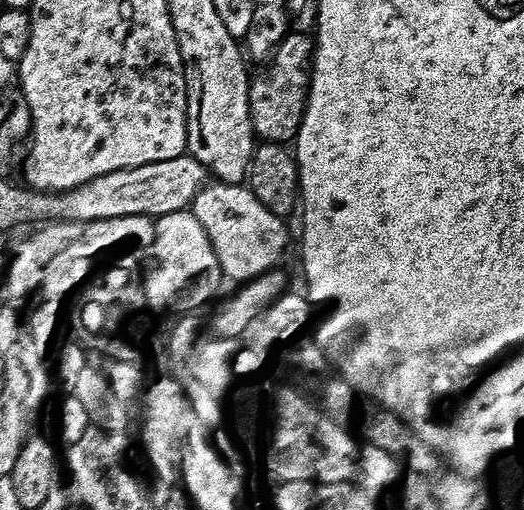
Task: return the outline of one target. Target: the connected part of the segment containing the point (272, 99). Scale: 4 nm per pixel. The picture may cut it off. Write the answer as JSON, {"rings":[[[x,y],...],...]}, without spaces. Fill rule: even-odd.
{"rings":[[[289,30],[271,59],[263,64],[260,72],[251,76],[248,84],[248,100],[250,101],[250,117],[252,130],[265,143],[291,144],[295,140],[300,122],[304,116],[304,103],[308,99],[308,82],[312,79],[312,49],[314,39],[304,31]]]}

